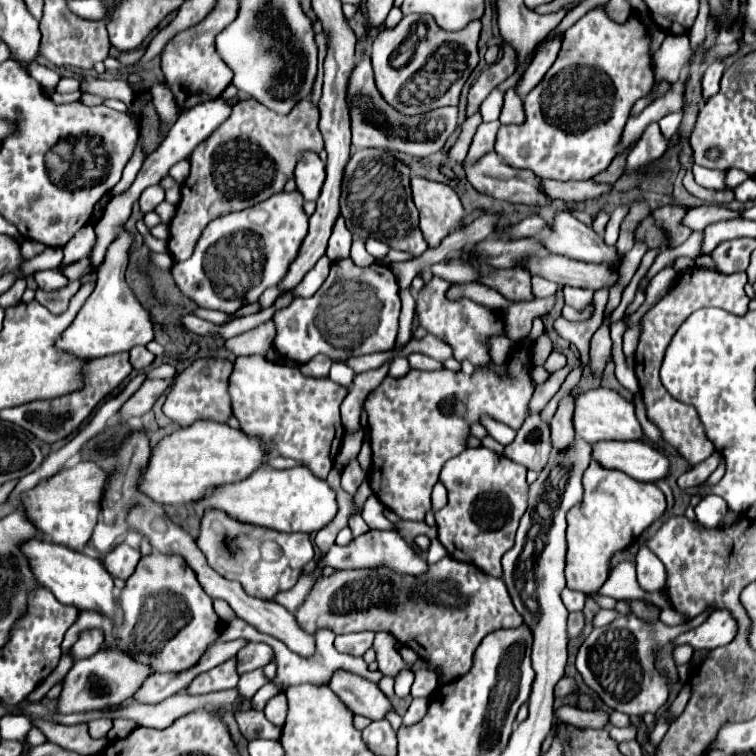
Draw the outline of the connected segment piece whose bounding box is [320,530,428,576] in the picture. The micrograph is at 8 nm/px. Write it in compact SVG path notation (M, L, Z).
M370 530L358 538L352 540L348 546L332 546L328 556L320 562L320 566L332 566L336 570L348 570L348 568L376 568L376 566L388 566L394 572L400 574L412 574L420 576L426 572L426 562L414 554L414 550L392 530Z

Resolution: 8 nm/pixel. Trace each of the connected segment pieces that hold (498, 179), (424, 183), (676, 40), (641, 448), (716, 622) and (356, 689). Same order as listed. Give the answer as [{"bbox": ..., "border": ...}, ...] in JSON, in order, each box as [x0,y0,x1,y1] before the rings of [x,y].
[{"bbox":[464,152,552,206],"border":[[[488,152],[484,154],[480,160],[476,160],[474,164],[464,166],[468,182],[478,190],[484,192],[496,200],[506,200],[510,204],[526,204],[526,206],[544,206],[550,204],[552,200],[548,196],[544,196],[538,190],[538,176],[534,176],[534,172],[530,170],[518,170],[518,168],[510,168],[508,164],[504,164],[496,152]]]},{"bbox":[410,176,464,248],"border":[[[420,176],[410,178],[412,200],[420,212],[420,230],[430,248],[436,248],[444,236],[462,224],[464,208],[456,192],[442,182]]]},{"bbox":[650,36,692,94],"border":[[[666,36],[660,50],[652,56],[656,78],[650,94],[656,92],[656,86],[660,82],[676,82],[690,56],[692,50],[688,44],[688,36]]]},{"bbox":[592,440,668,482],"border":[[[600,440],[592,444],[592,460],[604,468],[620,470],[634,480],[654,482],[668,476],[668,460],[644,442],[618,442],[618,440]]]},{"bbox":[672,610,736,650],"border":[[[716,610],[710,614],[710,618],[704,624],[674,638],[672,644],[674,644],[674,648],[688,644],[694,650],[712,650],[718,646],[726,646],[728,642],[732,642],[734,636],[736,636],[736,622],[730,616],[730,612]]]},{"bbox":[330,670,392,720],"border":[[[346,670],[334,672],[330,680],[330,688],[342,698],[342,702],[360,716],[370,720],[384,720],[388,712],[392,712],[390,700],[378,690],[378,686],[362,676],[356,676]]]}]

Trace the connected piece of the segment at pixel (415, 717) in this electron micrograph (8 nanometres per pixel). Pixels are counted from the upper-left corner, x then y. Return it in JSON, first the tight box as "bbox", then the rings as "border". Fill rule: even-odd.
{"bbox":[402,698,428,726],"border":[[[414,698],[408,712],[402,716],[402,726],[410,726],[410,724],[416,724],[418,720],[422,720],[422,716],[426,716],[426,708],[428,708],[426,698]]]}

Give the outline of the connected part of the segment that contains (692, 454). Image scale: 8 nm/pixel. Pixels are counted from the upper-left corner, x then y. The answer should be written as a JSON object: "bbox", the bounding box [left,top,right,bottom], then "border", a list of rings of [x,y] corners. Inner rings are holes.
{"bbox":[634,266,750,466],"border":[[[694,266],[694,268],[678,274],[670,292],[654,308],[650,308],[650,312],[646,312],[646,316],[642,318],[642,334],[640,334],[640,344],[638,344],[636,356],[634,356],[634,372],[640,382],[640,394],[642,394],[642,400],[646,406],[646,416],[652,424],[658,426],[664,442],[668,442],[672,448],[676,448],[676,452],[684,460],[688,460],[692,466],[706,460],[714,452],[714,446],[704,434],[704,426],[700,424],[698,412],[692,406],[686,406],[686,404],[674,400],[662,386],[660,376],[658,376],[658,370],[662,364],[662,354],[666,352],[666,348],[668,348],[672,336],[676,334],[676,330],[680,328],[680,324],[694,310],[718,306],[730,314],[744,316],[748,312],[748,302],[750,302],[750,298],[744,292],[746,282],[748,282],[746,272],[722,274],[716,270]],[[658,352],[662,352],[662,354],[658,356]]]}

